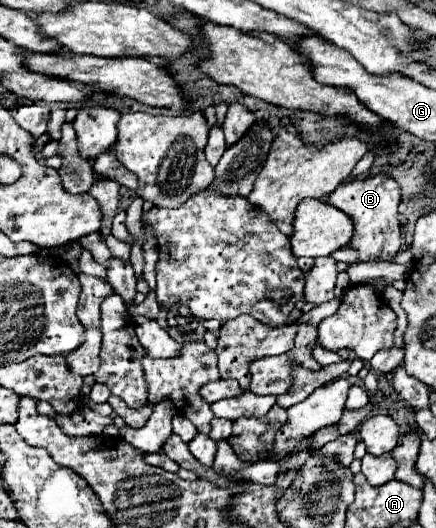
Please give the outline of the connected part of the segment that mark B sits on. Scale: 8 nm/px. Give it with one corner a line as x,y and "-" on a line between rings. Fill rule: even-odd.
378,173
378,175
344,181
336,187
336,191
326,201
354,219
356,231
354,231
354,237
350,239
348,247
358,249
358,253
360,253
358,261
392,259
398,253
398,249
402,245
402,233
400,233
400,221
398,221
400,187
392,177

